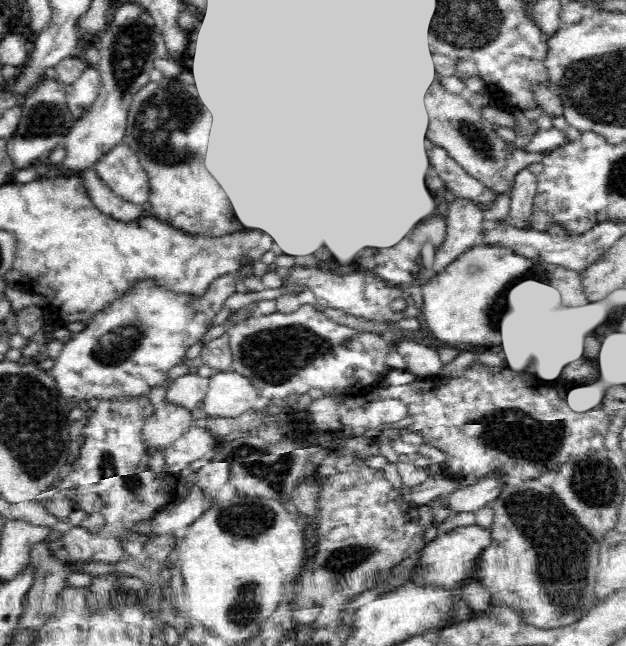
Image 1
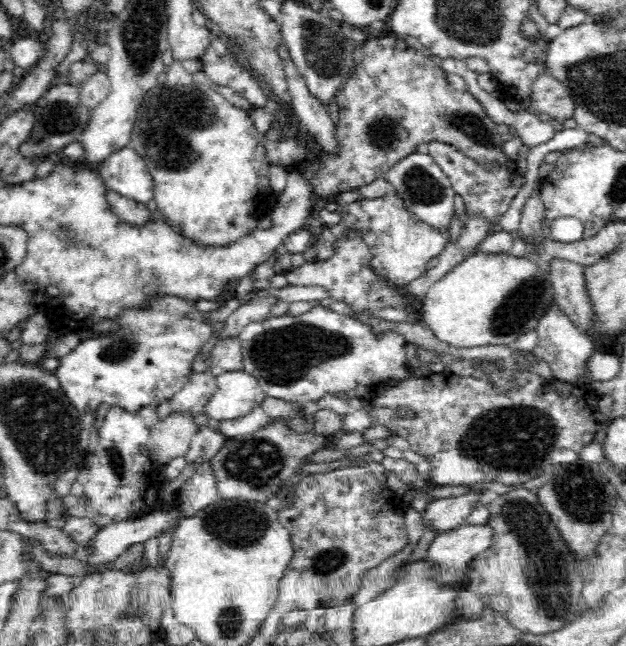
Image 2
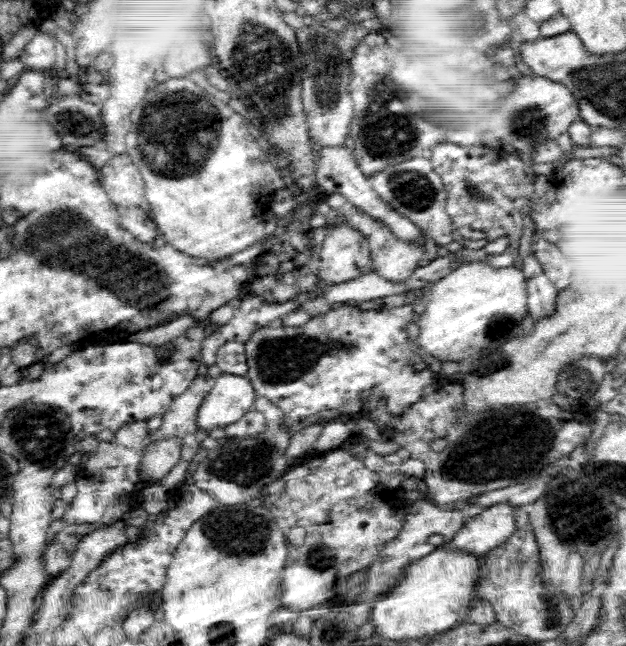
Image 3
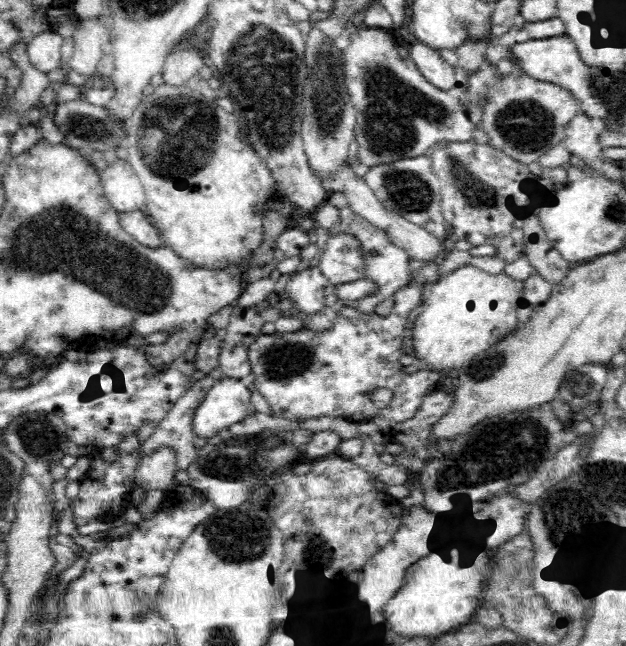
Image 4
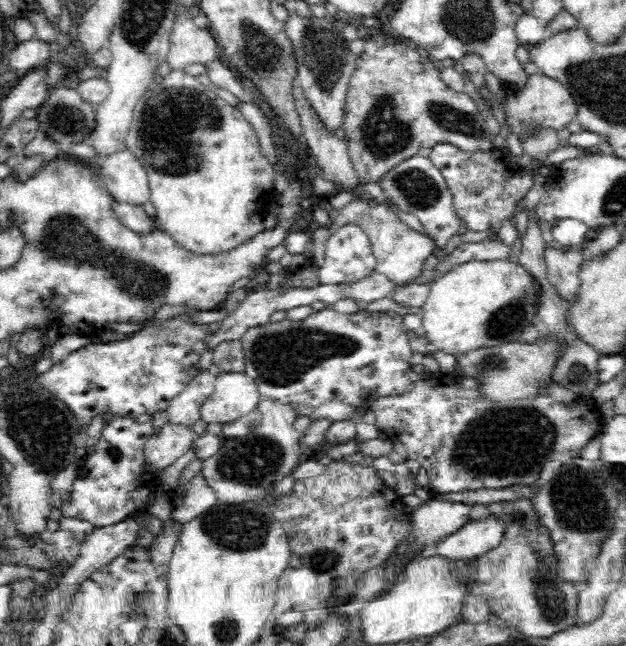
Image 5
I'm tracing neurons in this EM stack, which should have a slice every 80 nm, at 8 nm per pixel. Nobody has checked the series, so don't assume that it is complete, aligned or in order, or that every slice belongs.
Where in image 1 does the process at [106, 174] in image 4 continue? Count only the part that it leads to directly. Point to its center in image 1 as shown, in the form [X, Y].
[119, 170]

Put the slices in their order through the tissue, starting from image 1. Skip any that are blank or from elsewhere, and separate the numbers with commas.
1, 2, 5, 3, 4

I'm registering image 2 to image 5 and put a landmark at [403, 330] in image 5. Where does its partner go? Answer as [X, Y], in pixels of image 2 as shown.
[403, 330]

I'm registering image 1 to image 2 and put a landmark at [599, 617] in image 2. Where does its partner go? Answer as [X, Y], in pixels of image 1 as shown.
[609, 615]

